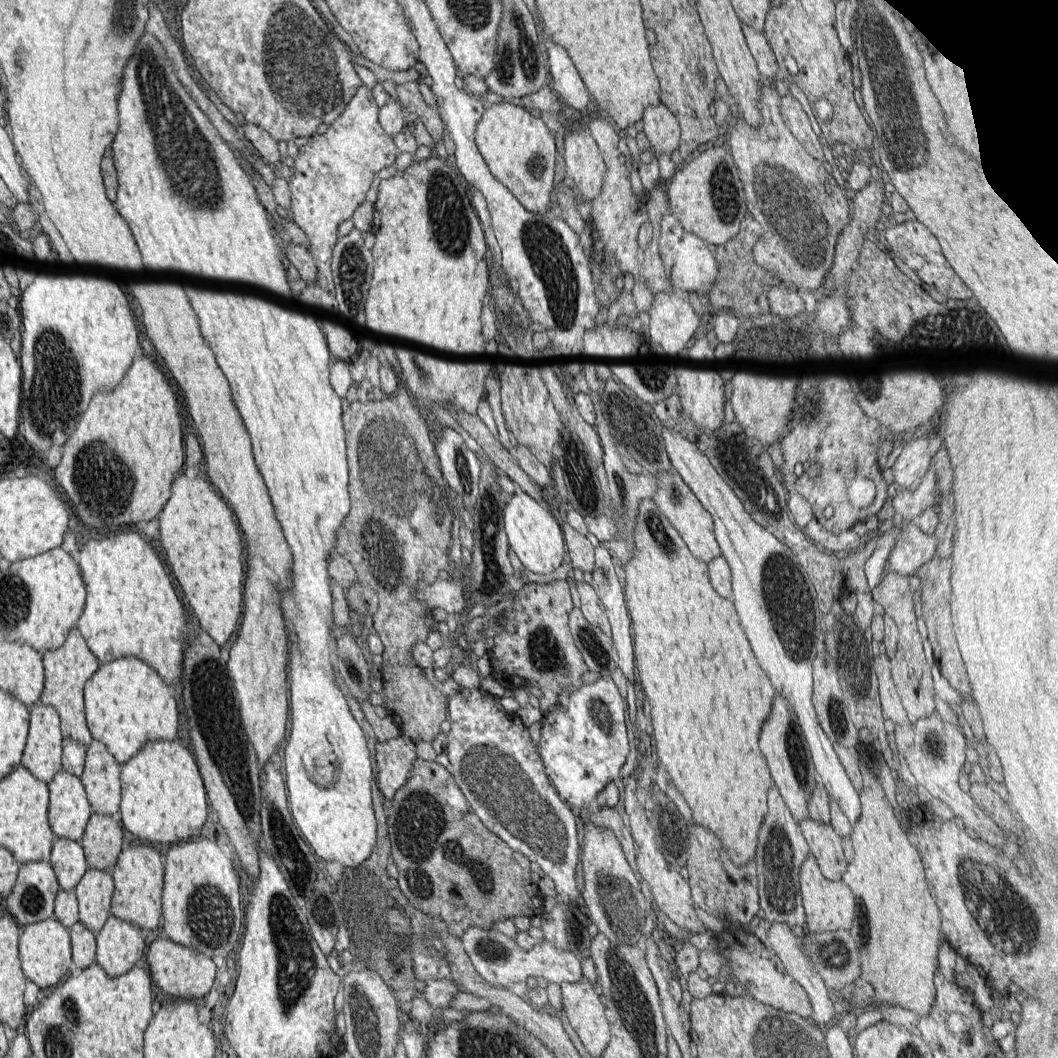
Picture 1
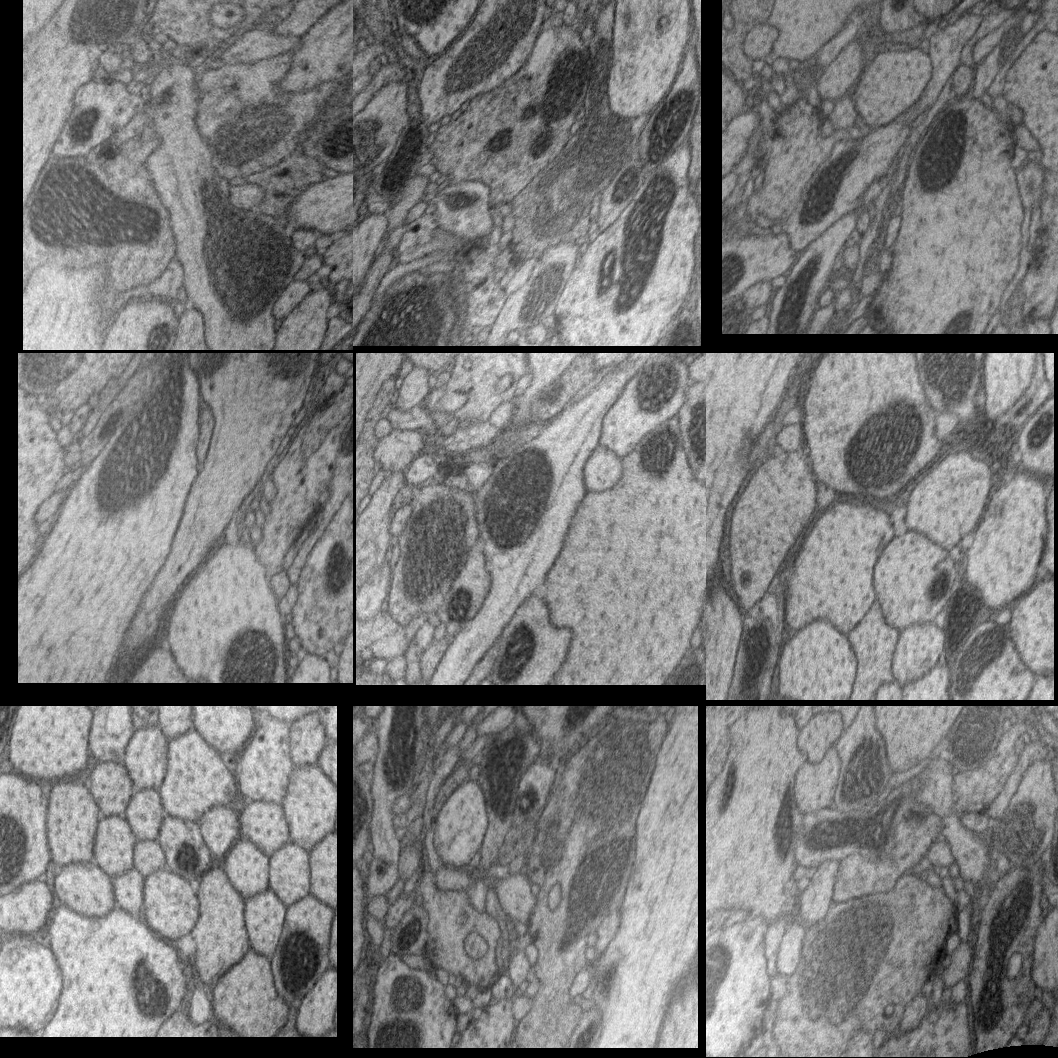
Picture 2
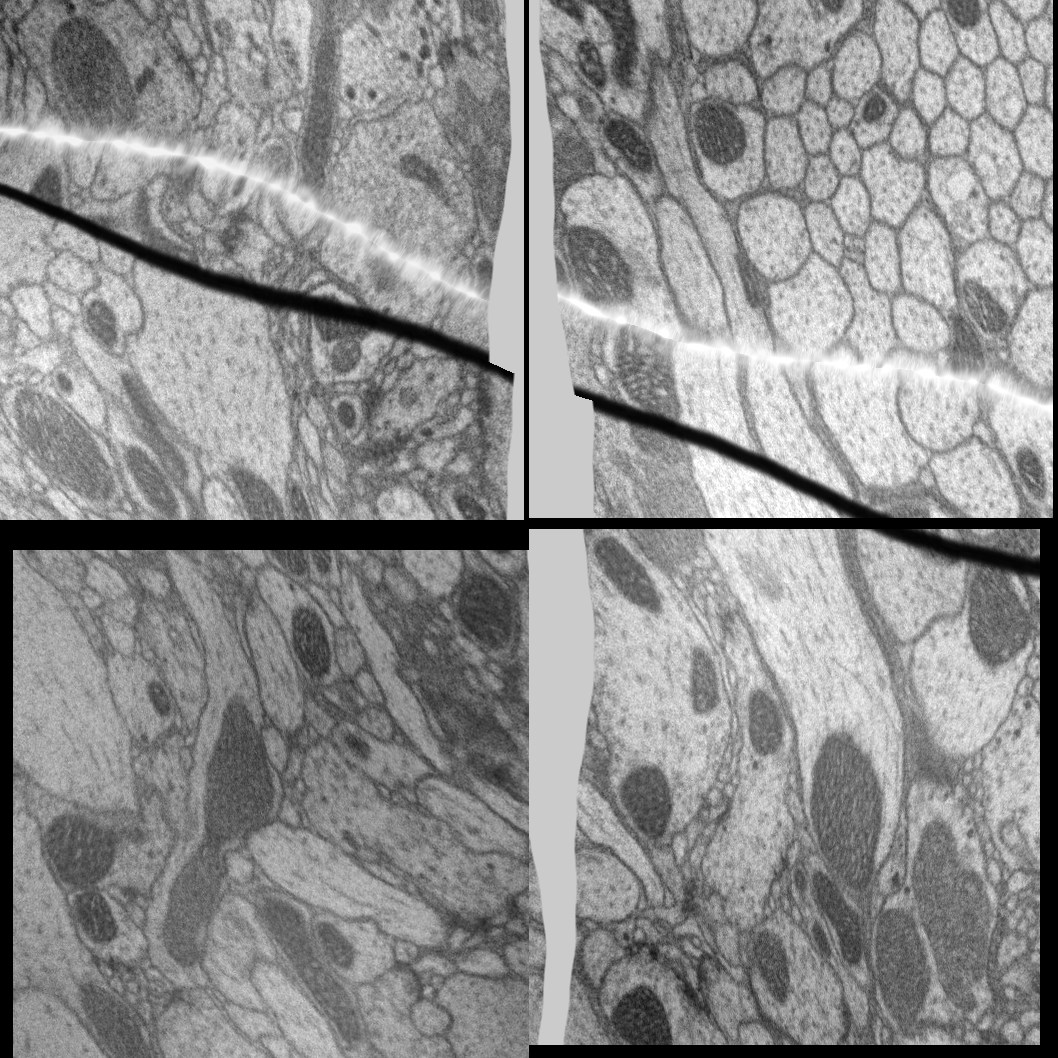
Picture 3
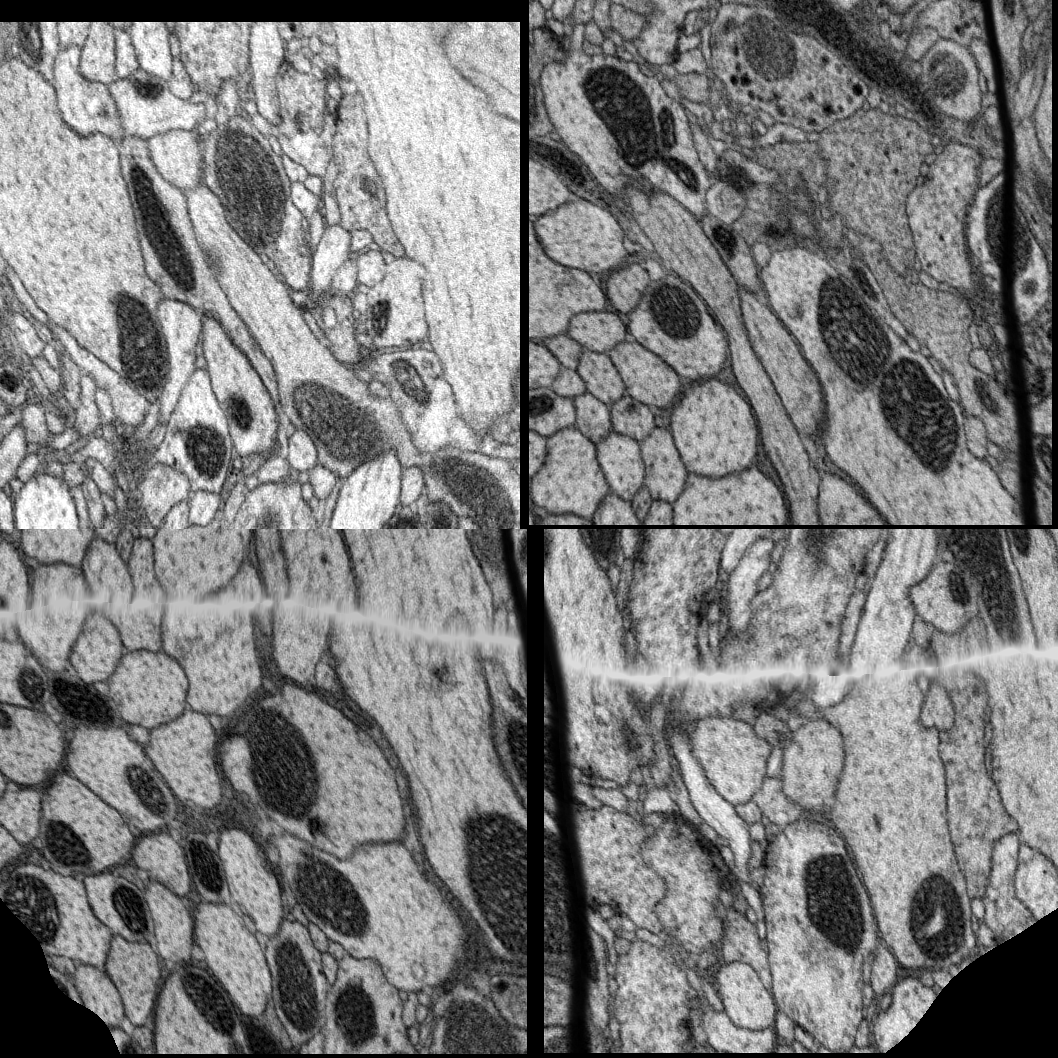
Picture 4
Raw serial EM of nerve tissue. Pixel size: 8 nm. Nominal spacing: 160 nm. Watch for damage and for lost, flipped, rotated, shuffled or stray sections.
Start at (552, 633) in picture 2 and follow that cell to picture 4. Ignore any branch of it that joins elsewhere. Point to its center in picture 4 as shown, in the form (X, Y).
(88, 107)

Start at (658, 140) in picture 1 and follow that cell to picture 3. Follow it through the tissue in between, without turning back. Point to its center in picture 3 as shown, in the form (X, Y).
(431, 1019)

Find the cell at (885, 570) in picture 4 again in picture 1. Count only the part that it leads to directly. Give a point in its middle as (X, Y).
(688, 262)

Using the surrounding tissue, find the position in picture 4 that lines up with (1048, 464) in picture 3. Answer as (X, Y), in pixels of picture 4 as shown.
(120, 782)

